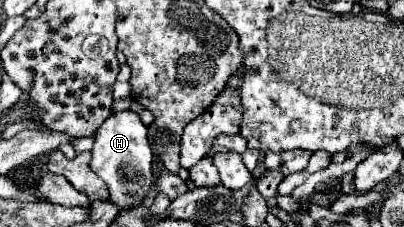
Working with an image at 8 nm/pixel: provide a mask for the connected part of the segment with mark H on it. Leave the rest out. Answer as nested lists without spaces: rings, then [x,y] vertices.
[[[133,111],[113,113],[95,133],[91,169],[105,181],[109,187],[109,197],[119,209],[127,209],[129,205],[137,205],[141,197],[145,197],[145,189],[153,183],[151,161],[153,151],[149,145],[149,127],[139,119]]]

